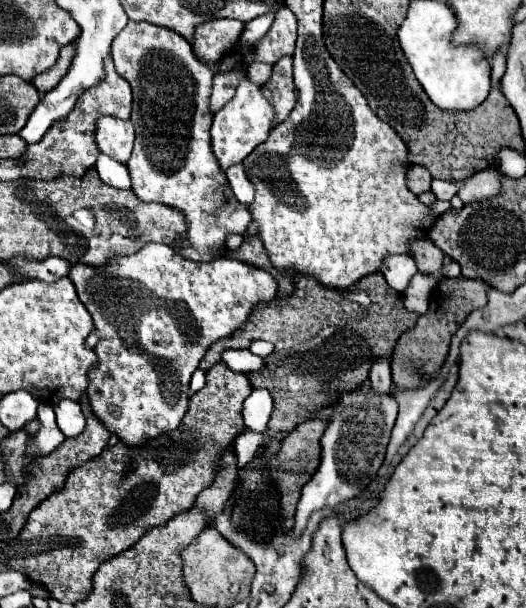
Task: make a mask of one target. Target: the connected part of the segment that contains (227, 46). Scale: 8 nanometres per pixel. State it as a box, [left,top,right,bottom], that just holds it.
[193,20,243,62]

